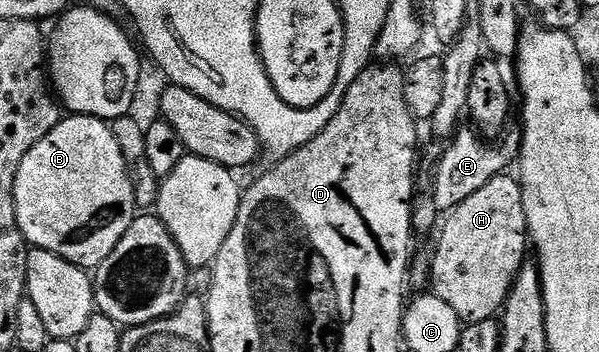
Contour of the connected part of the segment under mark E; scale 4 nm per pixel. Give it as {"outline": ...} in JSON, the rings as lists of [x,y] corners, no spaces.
{"outline":[[[459,129],[454,137],[449,139],[447,146],[450,147],[443,152],[442,159],[439,160],[438,167],[434,170],[434,202],[419,201],[413,207],[412,225],[419,235],[428,233],[434,225],[435,229],[440,222],[438,214],[449,215],[451,210],[455,210],[464,200],[468,200],[468,196],[472,196],[472,192],[480,192],[480,188],[484,188],[484,184],[488,184],[488,180],[492,180],[498,174],[507,173],[517,159],[520,145],[517,133],[507,133],[501,141],[495,144],[493,141],[479,136],[473,129],[470,129],[471,131],[466,129]]]}

